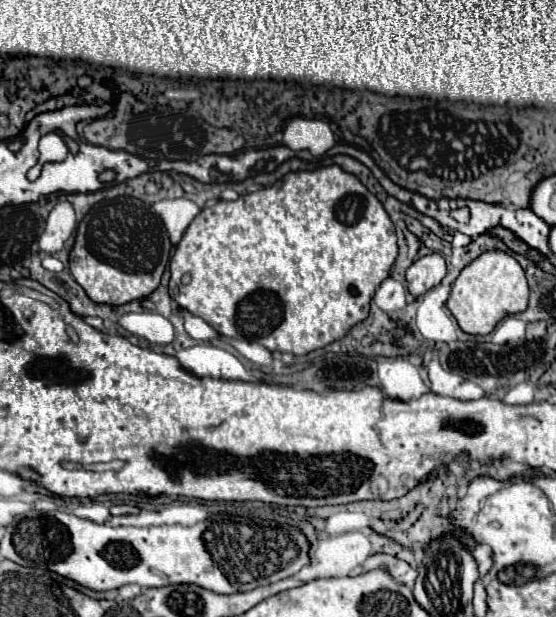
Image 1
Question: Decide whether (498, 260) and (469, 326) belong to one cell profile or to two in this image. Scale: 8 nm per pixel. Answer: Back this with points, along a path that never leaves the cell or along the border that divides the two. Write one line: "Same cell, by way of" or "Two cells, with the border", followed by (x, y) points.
Same cell, by way of (495, 274)

